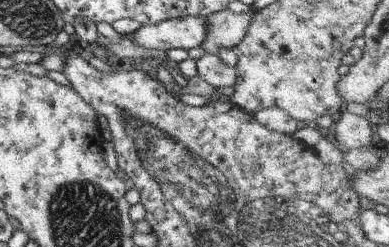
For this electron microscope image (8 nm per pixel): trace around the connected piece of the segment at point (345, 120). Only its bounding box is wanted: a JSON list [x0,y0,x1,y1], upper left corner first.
[334,110,373,151]

